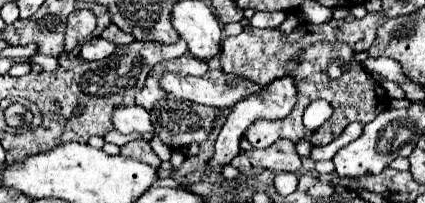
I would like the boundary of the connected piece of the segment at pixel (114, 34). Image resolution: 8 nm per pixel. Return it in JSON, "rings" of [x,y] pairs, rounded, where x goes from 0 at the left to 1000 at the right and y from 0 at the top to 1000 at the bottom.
{"rings":[[[259,118],[240,167],[235,167],[245,197],[259,197],[259,207],[268,207],[268,217],[306,217],[315,187],[311,187],[311,167],[292,167],[278,128],[268,128],[268,118]]]}

